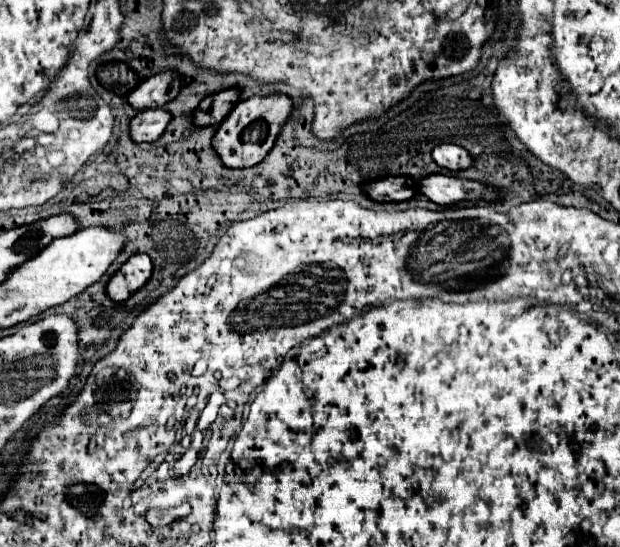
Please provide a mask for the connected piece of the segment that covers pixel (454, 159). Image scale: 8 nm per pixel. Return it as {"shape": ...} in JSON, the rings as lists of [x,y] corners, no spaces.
{"shape":[[[442,143],[442,145],[434,147],[432,157],[440,167],[446,167],[450,171],[462,171],[462,169],[472,167],[472,163],[474,163],[472,155],[464,147],[454,145],[454,143]]]}

